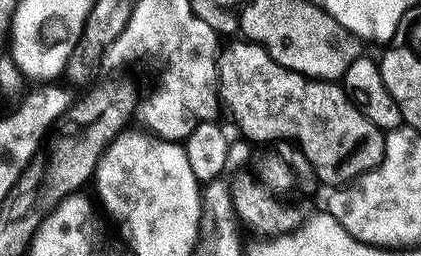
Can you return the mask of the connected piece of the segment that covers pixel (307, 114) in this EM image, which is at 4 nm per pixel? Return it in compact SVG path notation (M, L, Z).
M244 39L236 40L220 50L217 84L220 100L224 108L225 105L229 108L243 136L264 143L292 141L321 179L331 176L348 161L361 165L357 167L362 170L372 169L381 161L381 152L385 150L382 130L359 111L338 82L304 77L275 63L263 47Z

